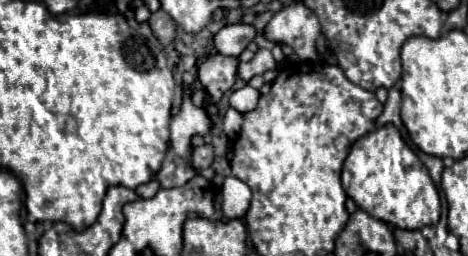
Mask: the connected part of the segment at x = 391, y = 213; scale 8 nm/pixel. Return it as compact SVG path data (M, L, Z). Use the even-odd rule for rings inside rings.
M384 125L358 139L350 147L342 175L348 175L348 179L342 181L346 195L378 221L398 229L422 229L426 225L436 225L440 219L440 197L428 169L404 143L394 125Z

